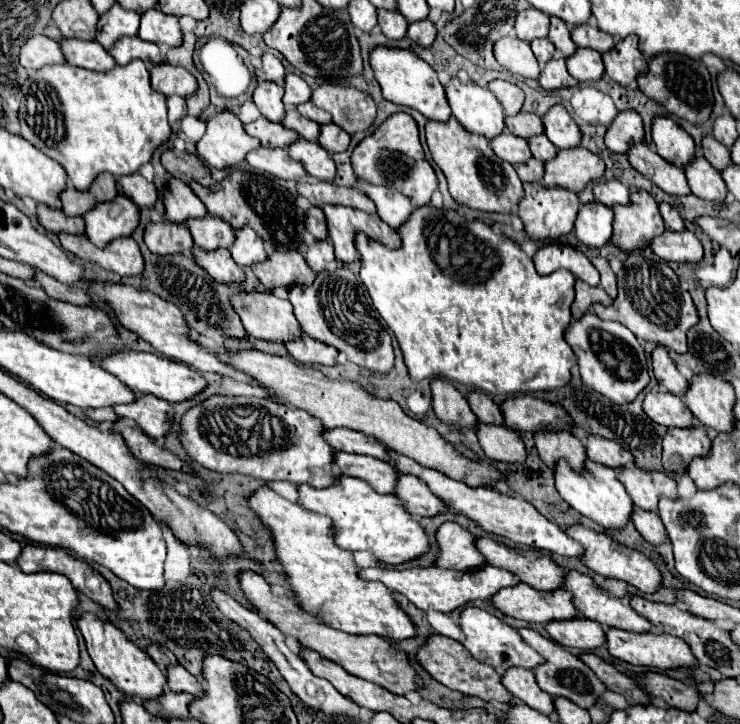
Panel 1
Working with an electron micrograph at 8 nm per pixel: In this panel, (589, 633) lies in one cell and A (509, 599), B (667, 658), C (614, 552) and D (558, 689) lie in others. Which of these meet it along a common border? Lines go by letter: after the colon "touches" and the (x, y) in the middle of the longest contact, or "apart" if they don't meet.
A: touches (560, 619)
B: touches (603, 635)
C: apart
D: touches (559, 643)

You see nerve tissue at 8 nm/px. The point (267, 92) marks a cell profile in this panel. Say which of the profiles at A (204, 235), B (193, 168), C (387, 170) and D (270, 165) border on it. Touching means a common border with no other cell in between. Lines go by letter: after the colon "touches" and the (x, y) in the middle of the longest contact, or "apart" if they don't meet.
A: apart
B: apart
C: apart
D: apart

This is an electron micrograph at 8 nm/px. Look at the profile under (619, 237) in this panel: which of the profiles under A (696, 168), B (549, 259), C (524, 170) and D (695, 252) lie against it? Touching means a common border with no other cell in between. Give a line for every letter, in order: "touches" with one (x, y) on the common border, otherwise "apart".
A: apart
B: apart
C: apart
D: touches (655, 237)

